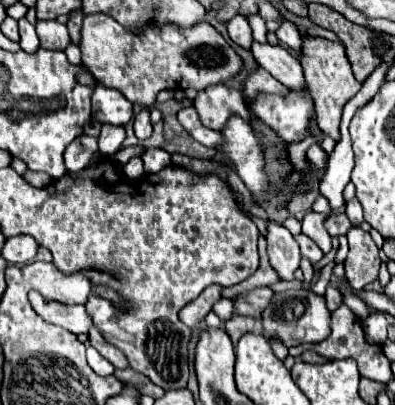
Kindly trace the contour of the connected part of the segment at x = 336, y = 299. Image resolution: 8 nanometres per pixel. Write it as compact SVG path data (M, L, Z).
M327 286L325 300L327 300L327 308L333 312L333 310L337 310L337 308L343 304L343 294L341 294L337 288L333 288L333 286Z

